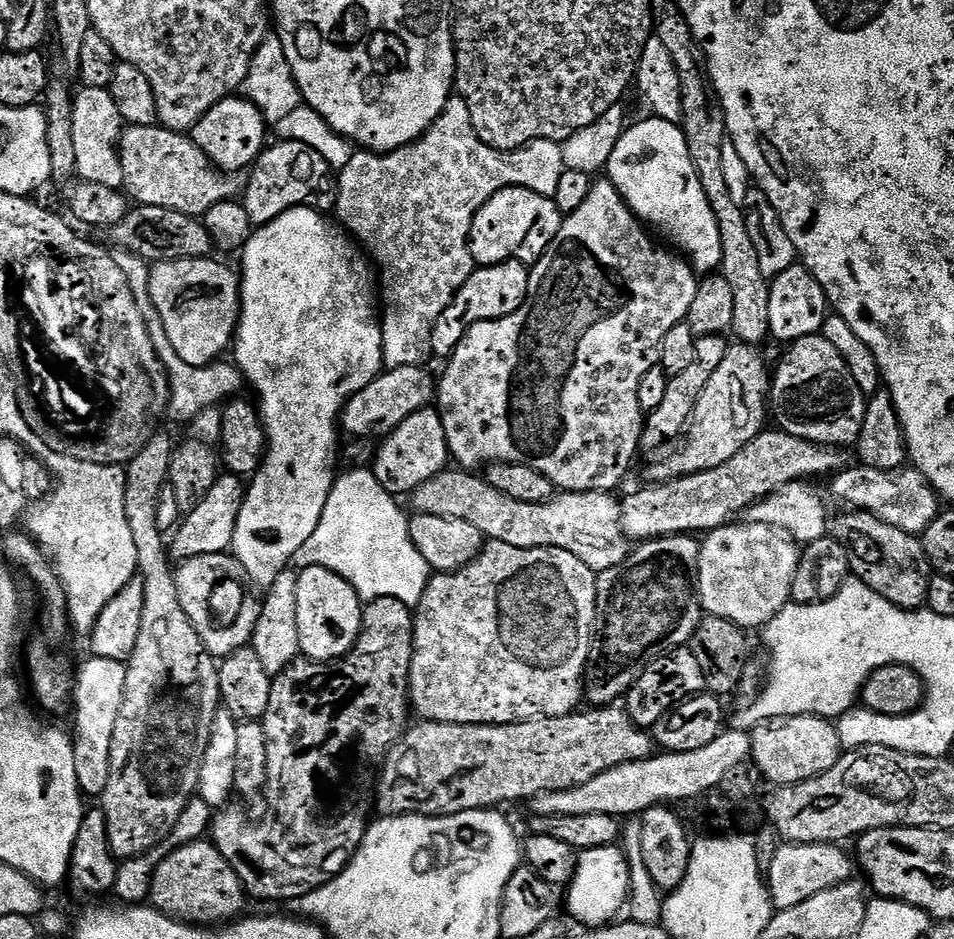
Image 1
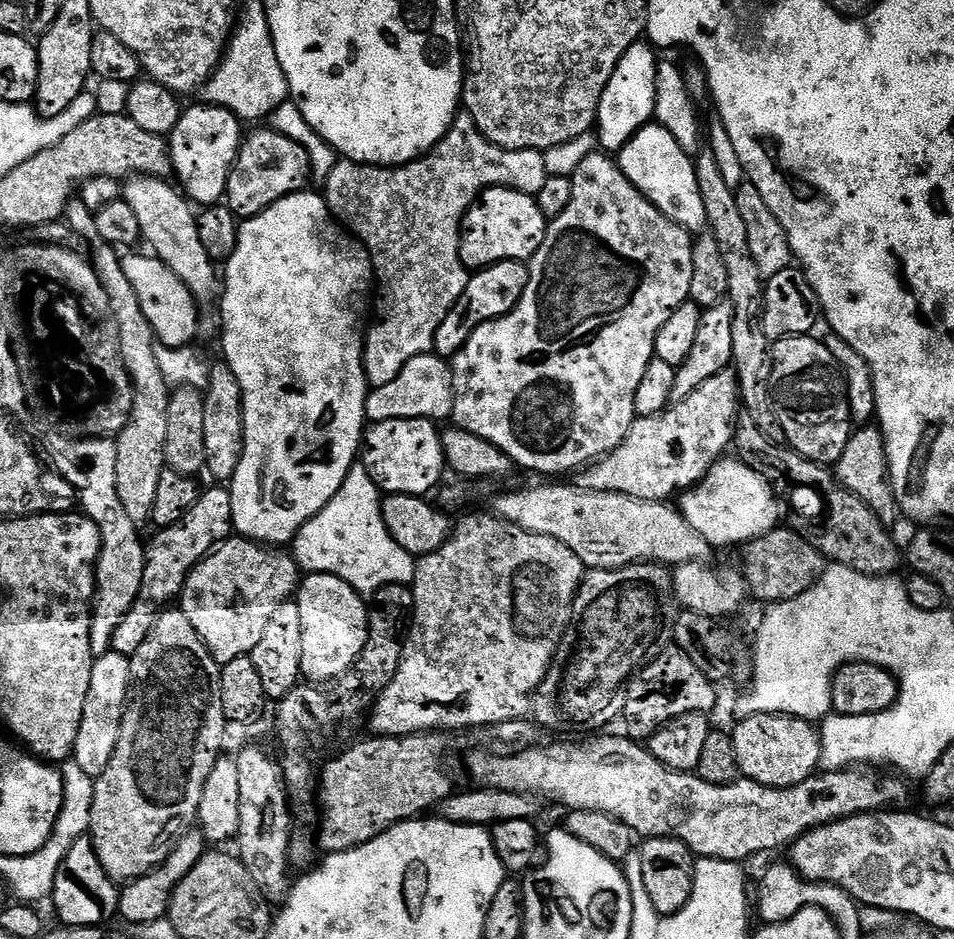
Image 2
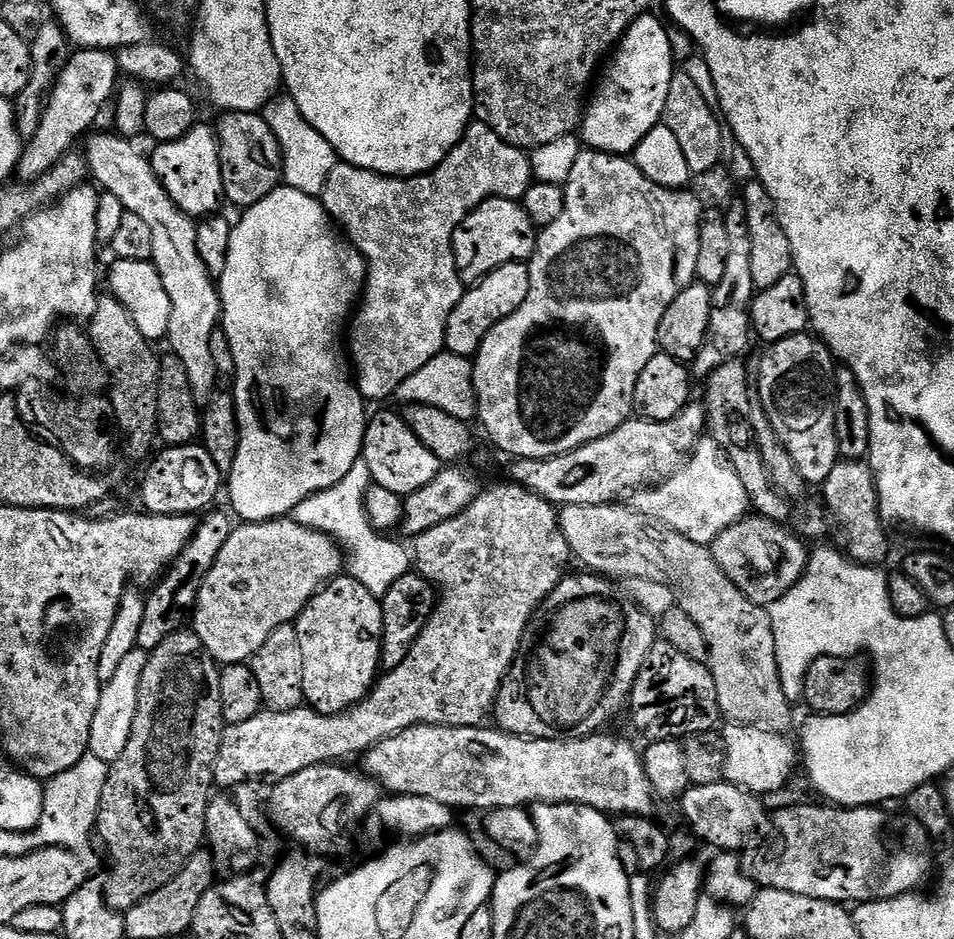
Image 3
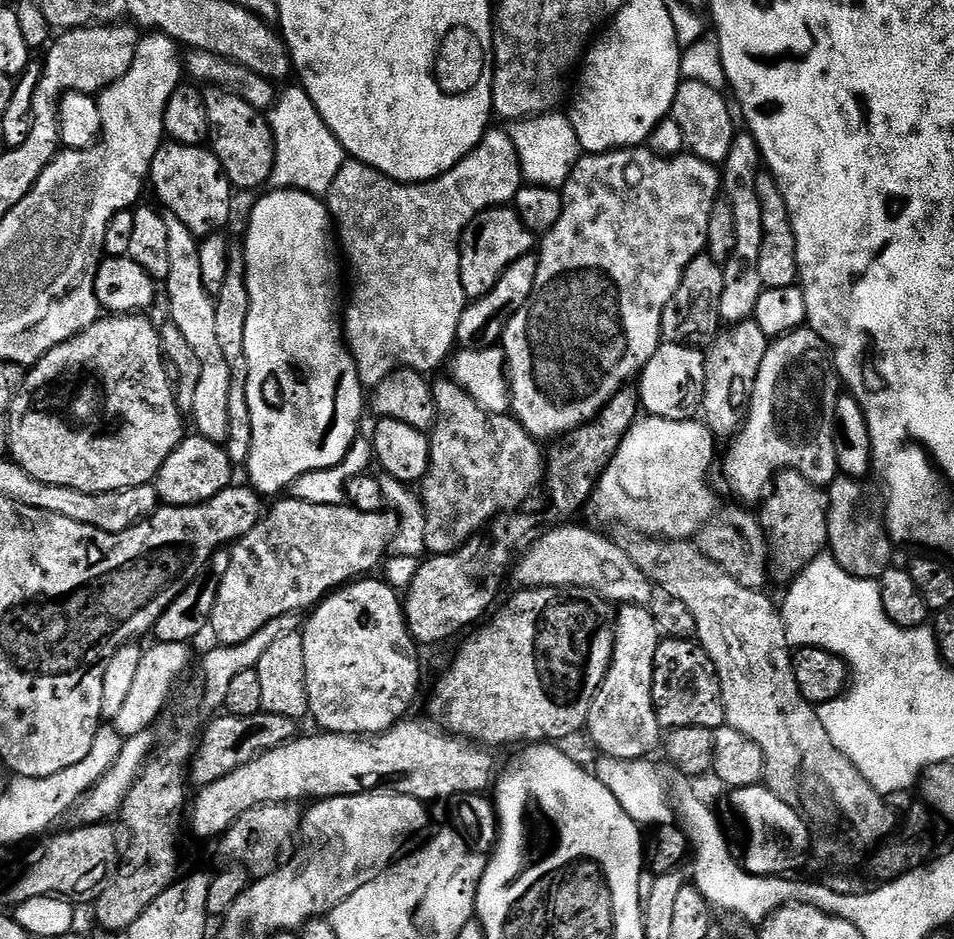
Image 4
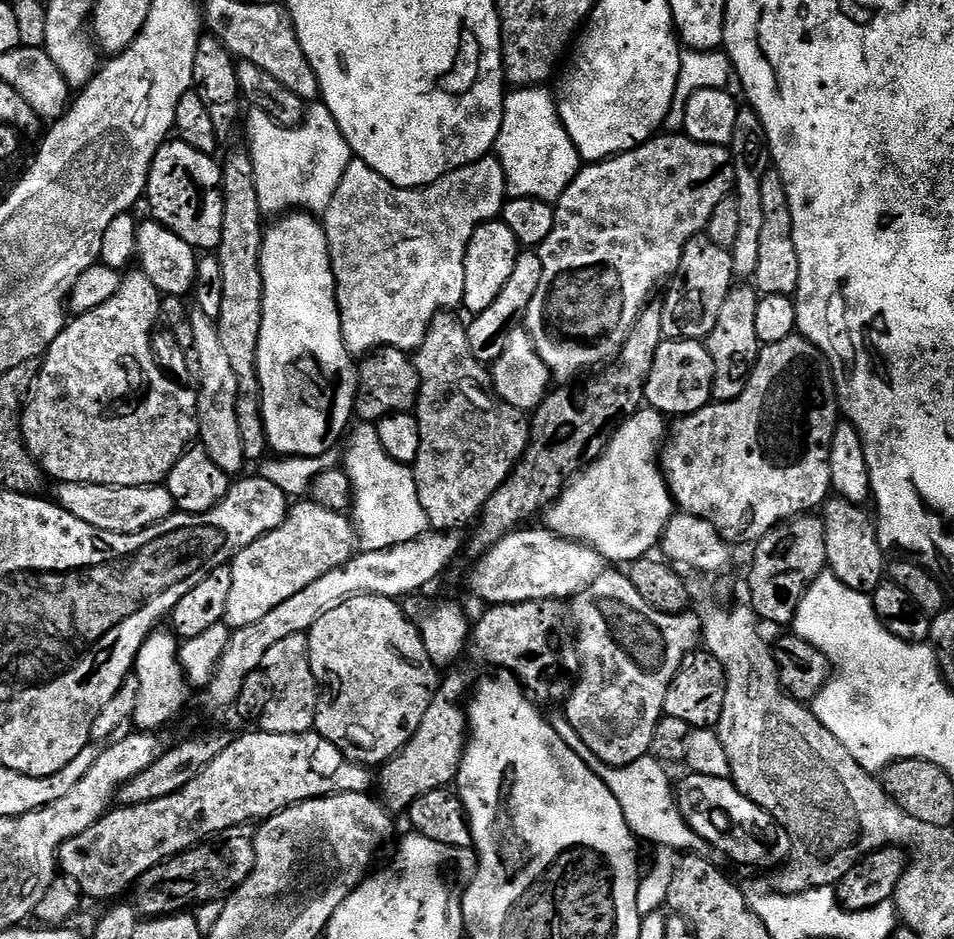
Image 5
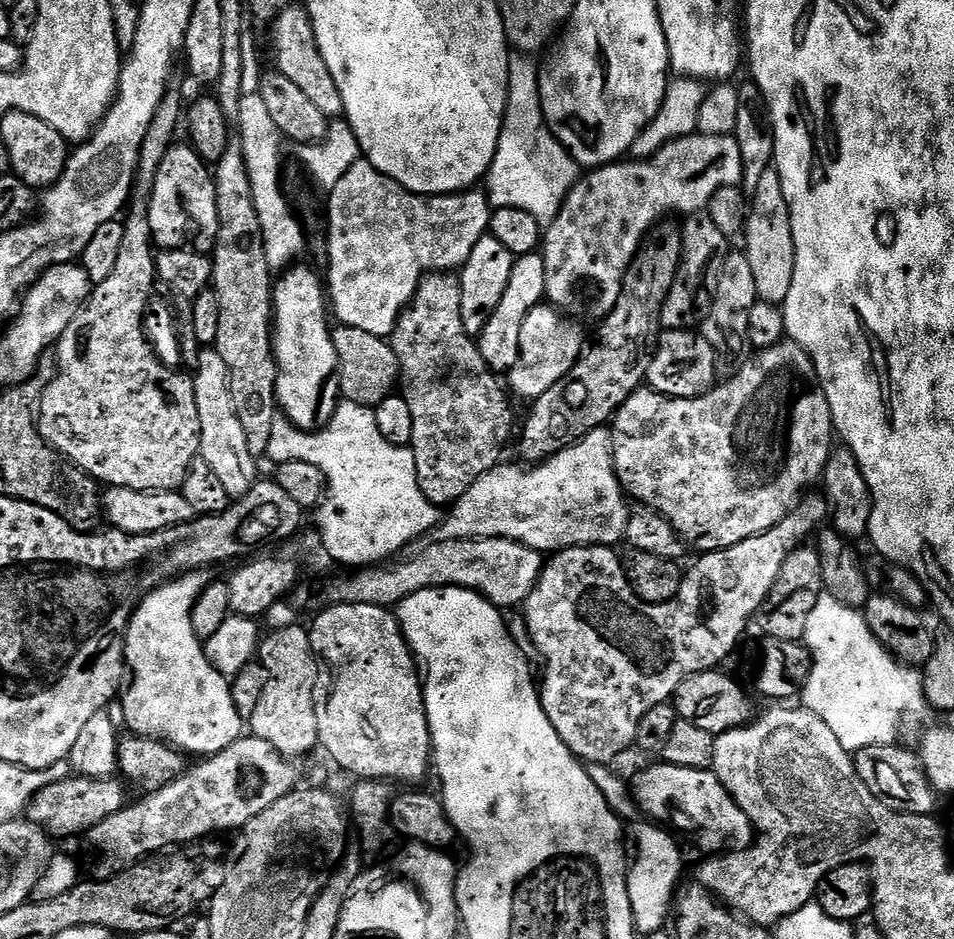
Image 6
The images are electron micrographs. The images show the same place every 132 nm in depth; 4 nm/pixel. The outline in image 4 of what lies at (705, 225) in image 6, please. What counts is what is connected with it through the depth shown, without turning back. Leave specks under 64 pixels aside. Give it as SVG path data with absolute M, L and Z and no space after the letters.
M701 254L686 266L674 298L666 302L662 310L660 335L665 344L687 344L689 348L707 349L722 328L720 307L722 306L722 278L724 269L707 256Z

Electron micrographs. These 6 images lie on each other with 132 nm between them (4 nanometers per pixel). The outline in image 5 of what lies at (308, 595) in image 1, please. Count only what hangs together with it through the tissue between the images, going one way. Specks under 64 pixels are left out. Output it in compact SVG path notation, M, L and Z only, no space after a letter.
M374 595L352 596L347 600L334 605L326 610L314 622L311 629L306 633L308 638L308 657L310 658L310 666L312 673L316 679L318 689L318 699L316 701L316 727L315 731L324 739L328 739L338 748L338 750L347 758L356 764L365 766L383 766L388 763L392 757L398 755L400 751L408 745L410 738L418 730L418 726L422 720L422 714L426 712L426 706L430 699L430 688L428 692L428 675L434 671L434 665L428 659L428 651L420 637L420 631L415 624L409 620L408 615L404 613L403 607L397 601L390 598Z

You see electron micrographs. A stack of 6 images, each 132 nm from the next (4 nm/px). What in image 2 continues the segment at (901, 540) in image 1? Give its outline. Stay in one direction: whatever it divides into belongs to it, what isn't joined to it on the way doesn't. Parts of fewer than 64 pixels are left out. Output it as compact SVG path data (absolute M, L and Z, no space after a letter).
M747 414L741 415L737 423L734 448L740 451L737 452L739 459L759 472L781 497L792 496L796 492L796 500L800 504L806 503L811 496L817 496L824 503L824 525L803 529L802 535L829 561L844 564L867 576L891 576L897 571L895 568L902 564L901 545L900 548L896 545L895 538L888 533L891 531L881 525L875 514L853 492L841 486L825 465L799 456L793 448L767 440Z

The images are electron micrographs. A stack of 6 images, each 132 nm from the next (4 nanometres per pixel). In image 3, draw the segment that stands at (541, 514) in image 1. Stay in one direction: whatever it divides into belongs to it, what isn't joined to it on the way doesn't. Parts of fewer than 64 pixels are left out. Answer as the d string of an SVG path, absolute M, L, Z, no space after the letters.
M623 503L602 506L563 506L558 512L558 527L564 531L569 553L585 564L585 569L608 578L646 578L670 586L678 597L678 607L686 610L690 618L706 634L710 646L708 664L712 670L714 686L718 690L718 706L721 717L734 724L759 724L774 732L787 733L792 724L793 705L782 690L782 678L778 674L778 658L774 650L774 630L770 626L767 607L750 602L746 594L714 562L711 547L690 542L680 532L675 532L647 511L635 512L623 508Z

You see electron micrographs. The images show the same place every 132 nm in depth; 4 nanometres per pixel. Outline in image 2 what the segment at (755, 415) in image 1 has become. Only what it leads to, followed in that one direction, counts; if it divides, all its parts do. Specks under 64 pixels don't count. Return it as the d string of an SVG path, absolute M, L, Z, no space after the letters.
M729 370L726 372L719 372L714 374L714 378L708 379L706 382L702 382L702 386L698 390L694 390L694 394L690 394L690 398L686 398L682 402L672 404L664 409L659 416L642 416L636 419L632 423L632 428L629 430L623 443L619 445L612 452L611 456L605 456L602 460L597 460L591 466L585 467L583 471L579 473L580 480L578 480L579 487L586 489L587 492L613 492L614 494L622 494L623 496L629 496L630 498L638 498L639 500L658 500L661 502L671 501L677 494L683 494L696 487L704 476L712 467L717 464L725 455L724 452L727 448L733 447L736 439L736 426L742 415L742 403L740 401L740 383L736 380L735 371Z

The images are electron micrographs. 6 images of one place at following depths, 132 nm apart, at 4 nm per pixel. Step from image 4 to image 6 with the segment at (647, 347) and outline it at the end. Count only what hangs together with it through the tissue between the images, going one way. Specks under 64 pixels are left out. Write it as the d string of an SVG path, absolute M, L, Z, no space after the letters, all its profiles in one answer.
M693 134L683 136L672 141L665 148L659 148L654 155L647 158L624 158L619 162L613 162L603 166L593 167L591 170L579 177L576 185L568 191L568 196L564 199L562 210L558 214L558 218L554 218L554 222L547 225L546 231L542 236L542 255L544 257L544 265L546 266L546 290L544 291L547 303L551 307L559 310L561 313L567 314L572 318L581 318L585 316L588 320L596 320L602 322L612 313L614 306L618 302L618 294L622 294L622 282L626 278L626 270L630 266L630 262L636 256L636 251L640 248L640 243L644 241L645 236L653 231L665 219L667 212L684 212L683 214L691 214L694 212L705 211L710 202L710 198L714 198L714 194L718 194L718 190L723 188L735 188L743 185L744 171L742 170L742 150L738 150L738 142L735 135L731 136L701 136Z

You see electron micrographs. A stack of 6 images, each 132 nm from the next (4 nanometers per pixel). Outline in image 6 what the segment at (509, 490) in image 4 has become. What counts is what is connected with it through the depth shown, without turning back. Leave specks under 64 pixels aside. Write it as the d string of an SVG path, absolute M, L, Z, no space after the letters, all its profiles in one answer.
M442 272L428 273L421 280L414 298L408 303L404 313L398 318L396 329L392 331L390 337L390 343L400 363L398 392L399 395L404 397L406 406L410 406L410 414L414 417L414 434L412 435L410 447L414 454L414 466L418 470L420 489L422 494L426 494L426 498L431 504L451 506L456 503L458 498L462 498L462 494L466 494L466 490L470 490L470 486L474 486L474 482L478 482L478 478L482 478L482 474L486 474L491 468L495 468L497 464L501 463L500 447L503 446L504 440L508 440L512 436L512 404L508 401L509 393L506 391L501 377L486 366L486 362L480 353L479 343L473 337L468 336L466 334L466 326L462 326L462 290L460 289L459 275Z

